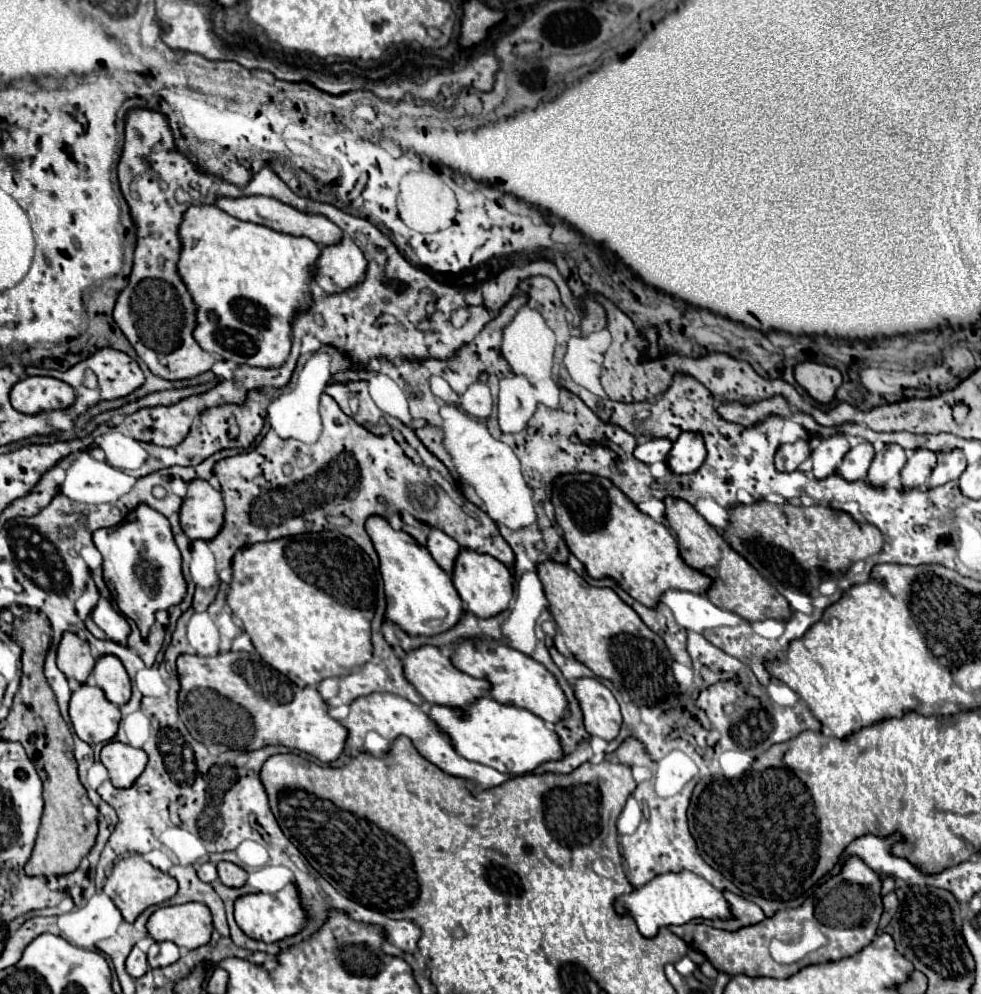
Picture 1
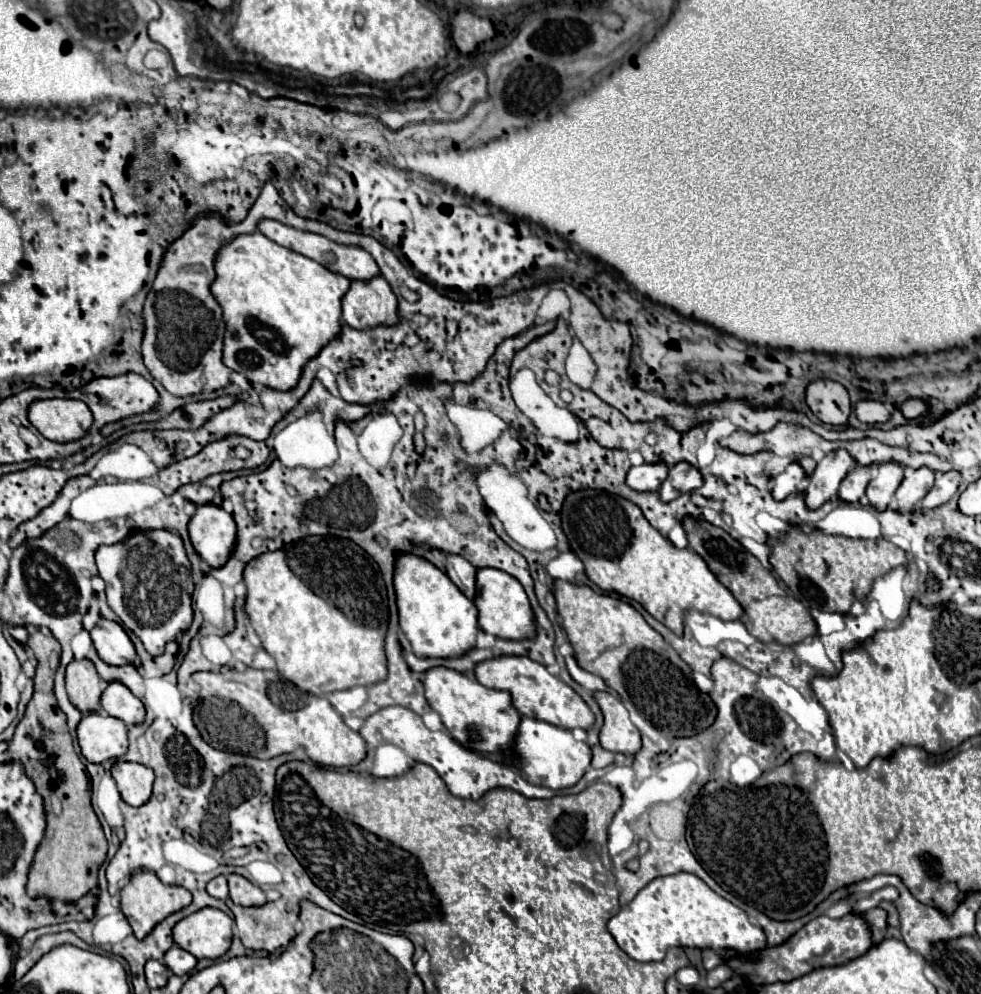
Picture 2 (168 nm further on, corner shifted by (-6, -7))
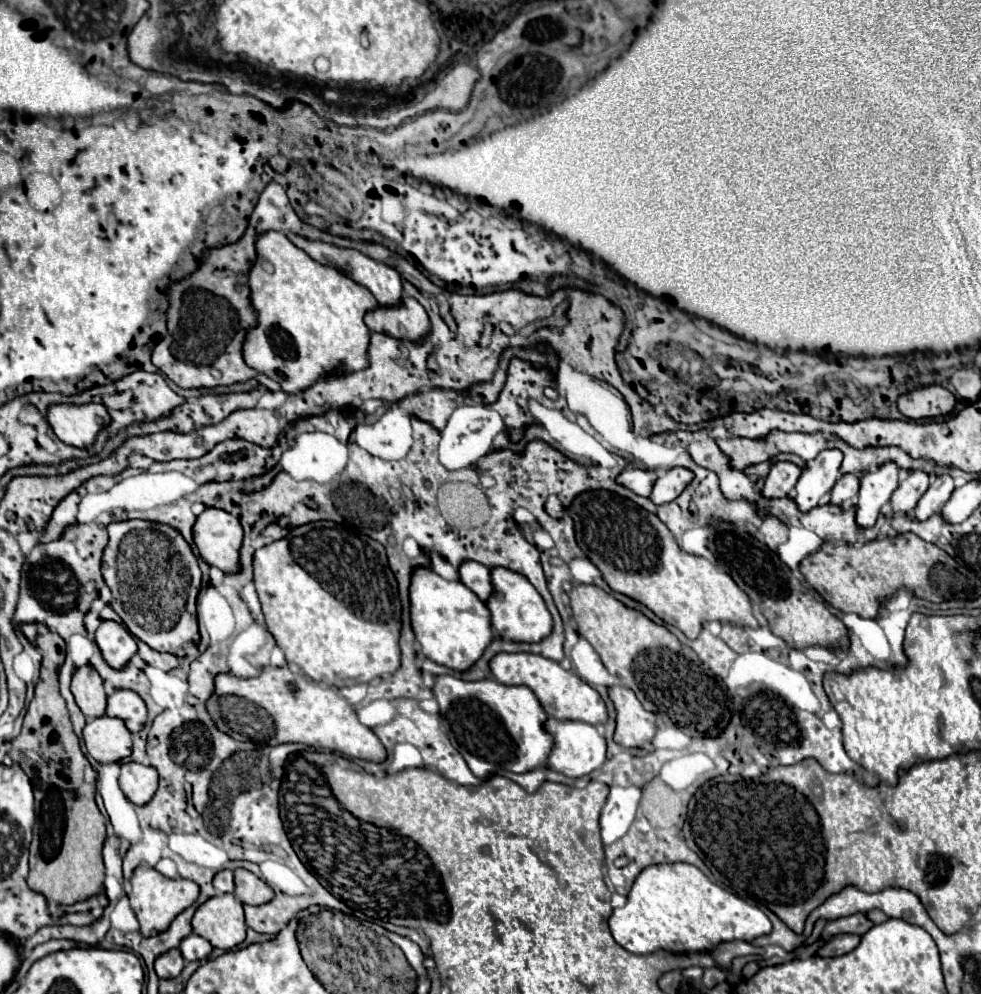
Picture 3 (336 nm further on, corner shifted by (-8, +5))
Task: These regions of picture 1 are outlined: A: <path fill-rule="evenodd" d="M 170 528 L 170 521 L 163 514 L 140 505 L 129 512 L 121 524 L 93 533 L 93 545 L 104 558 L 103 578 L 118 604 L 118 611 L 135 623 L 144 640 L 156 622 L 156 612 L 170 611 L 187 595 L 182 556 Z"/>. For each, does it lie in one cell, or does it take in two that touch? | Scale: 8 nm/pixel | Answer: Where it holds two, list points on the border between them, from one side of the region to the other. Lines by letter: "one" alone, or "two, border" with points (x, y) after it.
A: one

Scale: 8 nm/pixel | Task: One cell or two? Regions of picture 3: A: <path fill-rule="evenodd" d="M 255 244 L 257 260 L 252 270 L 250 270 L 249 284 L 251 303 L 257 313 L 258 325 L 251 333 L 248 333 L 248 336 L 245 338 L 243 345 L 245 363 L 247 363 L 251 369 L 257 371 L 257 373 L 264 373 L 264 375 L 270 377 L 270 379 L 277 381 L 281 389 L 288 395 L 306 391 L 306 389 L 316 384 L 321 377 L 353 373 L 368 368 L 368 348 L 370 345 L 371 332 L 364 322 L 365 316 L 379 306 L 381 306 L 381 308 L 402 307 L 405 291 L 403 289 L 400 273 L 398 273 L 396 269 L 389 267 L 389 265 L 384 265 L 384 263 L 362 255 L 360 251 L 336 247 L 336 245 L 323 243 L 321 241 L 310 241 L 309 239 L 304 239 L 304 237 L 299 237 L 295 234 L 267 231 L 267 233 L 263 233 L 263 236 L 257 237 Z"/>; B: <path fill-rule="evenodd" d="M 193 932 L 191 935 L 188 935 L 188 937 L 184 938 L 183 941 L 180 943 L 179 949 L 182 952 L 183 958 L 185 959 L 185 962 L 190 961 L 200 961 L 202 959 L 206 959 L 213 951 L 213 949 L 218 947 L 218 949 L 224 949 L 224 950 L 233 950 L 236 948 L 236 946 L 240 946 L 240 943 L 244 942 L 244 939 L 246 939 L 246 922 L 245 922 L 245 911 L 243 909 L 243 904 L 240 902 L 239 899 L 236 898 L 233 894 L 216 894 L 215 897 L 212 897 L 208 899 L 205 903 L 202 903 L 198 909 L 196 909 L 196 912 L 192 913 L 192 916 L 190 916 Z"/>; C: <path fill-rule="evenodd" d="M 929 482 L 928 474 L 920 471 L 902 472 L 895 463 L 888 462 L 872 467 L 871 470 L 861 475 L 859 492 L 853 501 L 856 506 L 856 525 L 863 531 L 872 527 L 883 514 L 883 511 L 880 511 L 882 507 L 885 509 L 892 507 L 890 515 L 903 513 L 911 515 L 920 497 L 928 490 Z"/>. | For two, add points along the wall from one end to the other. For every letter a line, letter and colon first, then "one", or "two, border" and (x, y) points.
A: two, border (287, 234), (290, 240), (314, 260), (339, 270), (361, 284), (379, 305)
B: two, border (192, 932), (203, 936), (214, 947)
C: two, border (902, 472), (899, 475), (897, 486), (888, 501), (888, 506)

